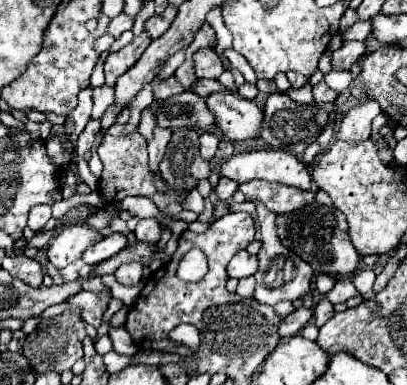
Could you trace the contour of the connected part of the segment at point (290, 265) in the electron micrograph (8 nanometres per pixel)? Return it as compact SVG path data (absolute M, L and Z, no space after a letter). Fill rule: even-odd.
M252 199L256 205L257 220L262 227L262 247L258 251L258 271L256 271L256 289L254 289L254 299L264 303L264 305L274 305L278 301L296 301L302 299L310 291L310 279L314 275L312 267L304 263L298 255L290 253L284 249L278 241L278 235L274 231L274 221L276 215L268 211L258 199Z

